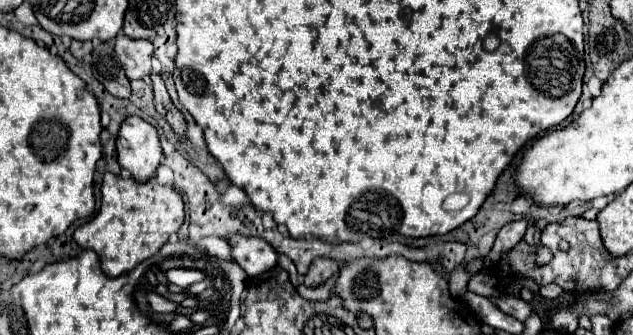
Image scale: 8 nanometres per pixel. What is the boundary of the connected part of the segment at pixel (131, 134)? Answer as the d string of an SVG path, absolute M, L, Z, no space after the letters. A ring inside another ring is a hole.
M141 117L125 119L117 137L117 161L139 183L153 179L163 161L157 129Z

